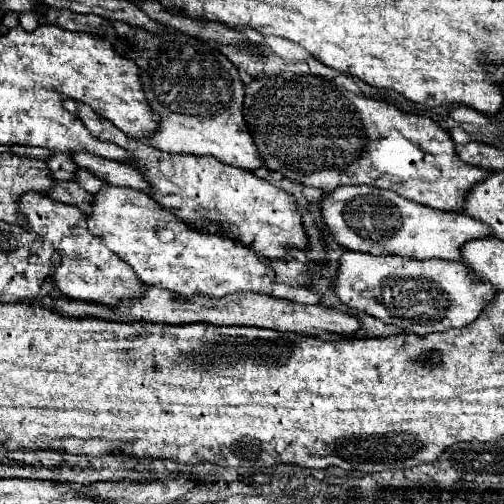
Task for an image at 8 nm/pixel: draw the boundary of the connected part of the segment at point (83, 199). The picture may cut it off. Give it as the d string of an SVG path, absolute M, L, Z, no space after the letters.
M55 181L53 189L45 193L47 197L55 199L55 201L61 201L61 203L67 203L67 205L73 205L73 207L79 207L83 213L89 215L91 211L91 199L93 195L87 193L83 187L79 187L77 183L73 181Z

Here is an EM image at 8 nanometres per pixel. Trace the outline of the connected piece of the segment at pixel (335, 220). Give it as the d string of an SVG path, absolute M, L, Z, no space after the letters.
M341 185L321 199L321 217L335 241L349 251L391 253L411 259L453 259L459 261L459 251L465 241L491 235L481 221L453 211L439 211L427 205L409 201L393 191L369 185Z

